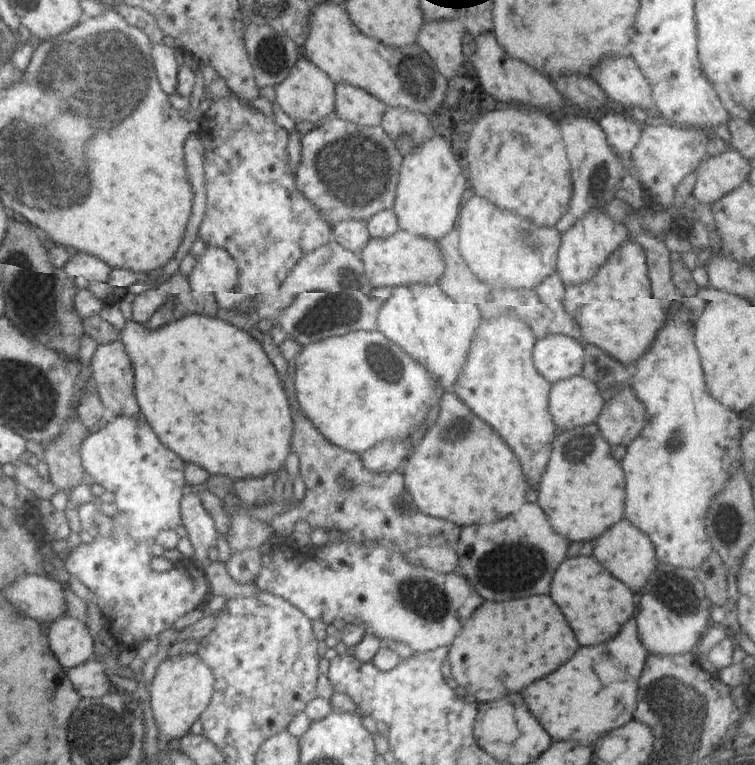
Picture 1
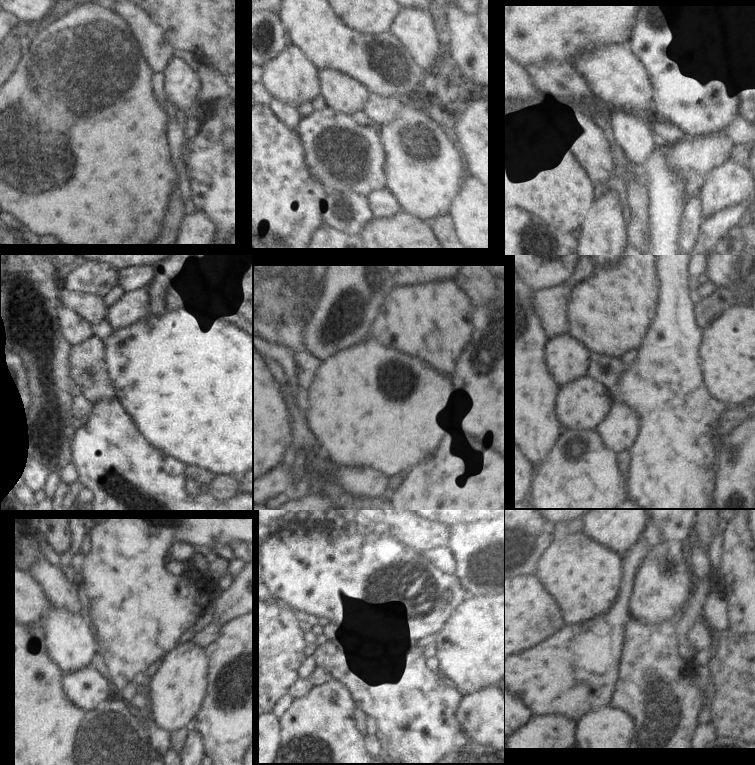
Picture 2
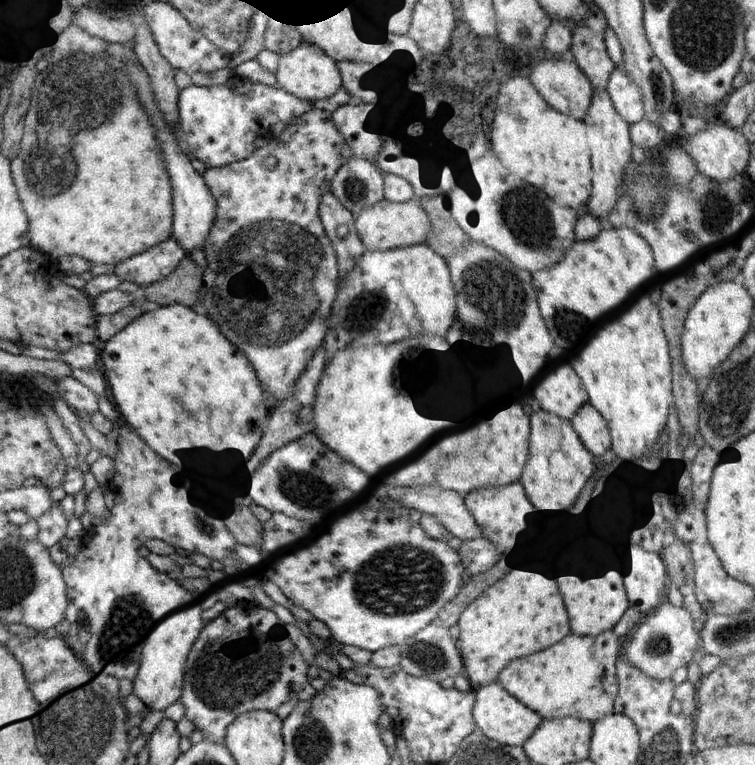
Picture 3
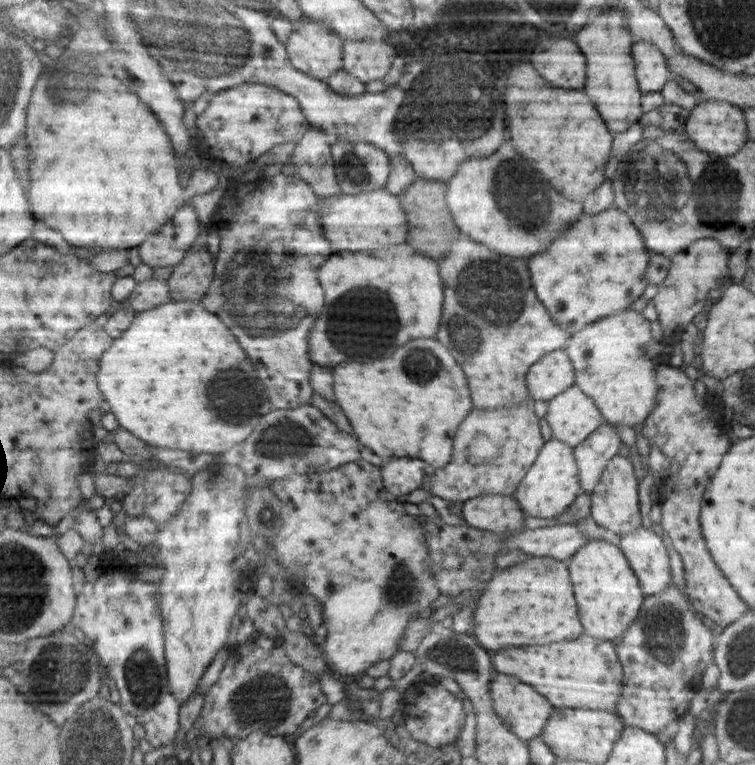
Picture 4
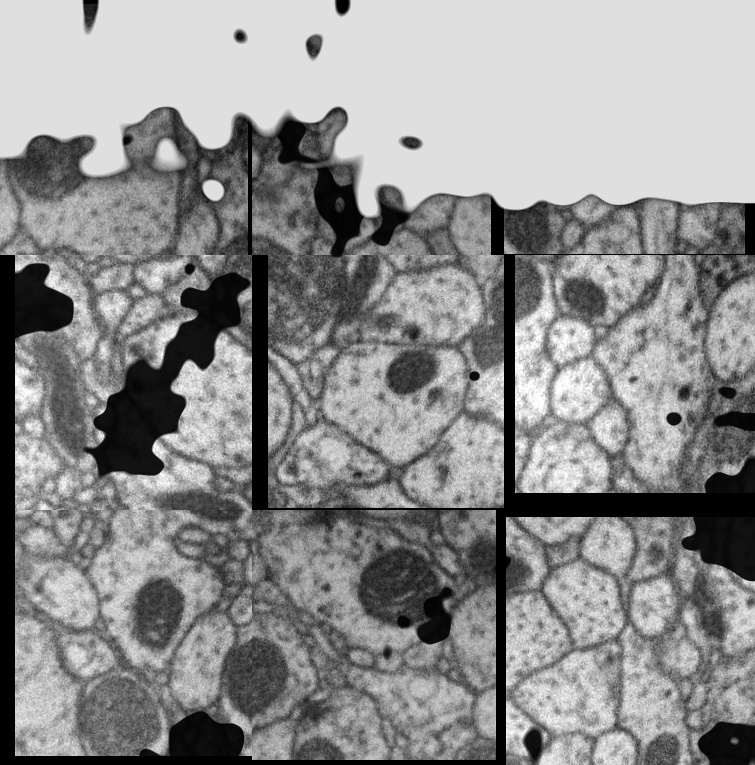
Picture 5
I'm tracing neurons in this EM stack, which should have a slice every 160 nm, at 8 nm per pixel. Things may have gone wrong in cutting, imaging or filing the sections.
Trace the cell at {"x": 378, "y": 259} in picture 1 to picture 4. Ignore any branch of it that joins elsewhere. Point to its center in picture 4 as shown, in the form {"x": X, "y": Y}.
{"x": 364, "y": 222}

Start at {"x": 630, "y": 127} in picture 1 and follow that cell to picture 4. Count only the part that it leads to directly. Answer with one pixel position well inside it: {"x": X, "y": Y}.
{"x": 653, "y": 74}

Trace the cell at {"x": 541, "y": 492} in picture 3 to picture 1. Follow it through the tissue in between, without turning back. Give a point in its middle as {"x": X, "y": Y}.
{"x": 583, "y": 493}

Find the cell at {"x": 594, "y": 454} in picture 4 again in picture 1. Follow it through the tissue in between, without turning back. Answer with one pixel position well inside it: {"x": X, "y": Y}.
{"x": 624, "y": 417}

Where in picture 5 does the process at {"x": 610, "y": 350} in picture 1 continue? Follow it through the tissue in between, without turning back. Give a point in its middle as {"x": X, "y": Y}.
{"x": 609, "y": 272}

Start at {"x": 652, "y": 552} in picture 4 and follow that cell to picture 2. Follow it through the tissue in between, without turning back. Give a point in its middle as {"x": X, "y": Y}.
{"x": 661, "y": 589}

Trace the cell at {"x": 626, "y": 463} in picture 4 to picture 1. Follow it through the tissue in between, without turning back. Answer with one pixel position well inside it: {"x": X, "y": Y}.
{"x": 628, "y": 555}

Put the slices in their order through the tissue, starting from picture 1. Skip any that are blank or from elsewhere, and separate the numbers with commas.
1, 2, 5, 3, 4

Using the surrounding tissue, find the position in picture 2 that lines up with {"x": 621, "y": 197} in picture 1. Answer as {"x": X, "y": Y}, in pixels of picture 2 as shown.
{"x": 632, "y": 218}

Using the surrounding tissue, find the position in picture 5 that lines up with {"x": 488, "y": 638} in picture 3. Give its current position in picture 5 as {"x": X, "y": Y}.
{"x": 484, "y": 640}

